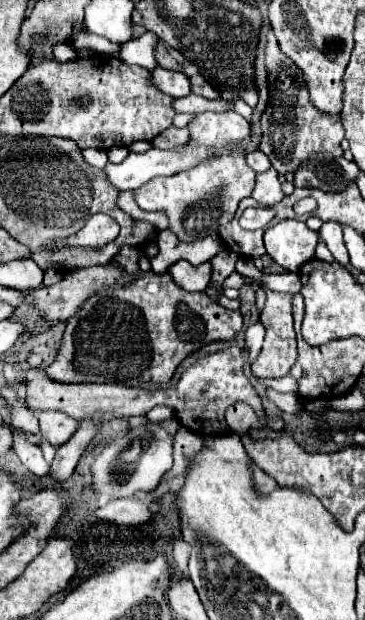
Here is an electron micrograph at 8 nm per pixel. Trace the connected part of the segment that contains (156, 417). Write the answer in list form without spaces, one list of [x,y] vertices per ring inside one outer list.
[[[159,405],[154,407],[154,409],[152,409],[148,413],[148,421],[151,424],[159,423],[171,418],[172,415],[173,415],[172,409],[164,405]]]

